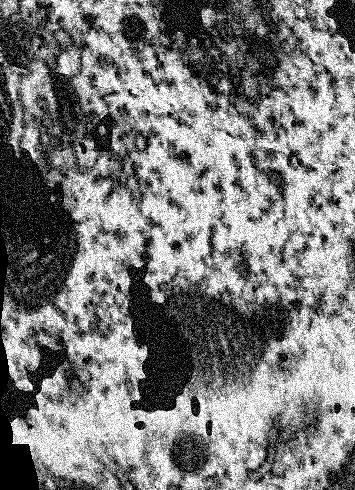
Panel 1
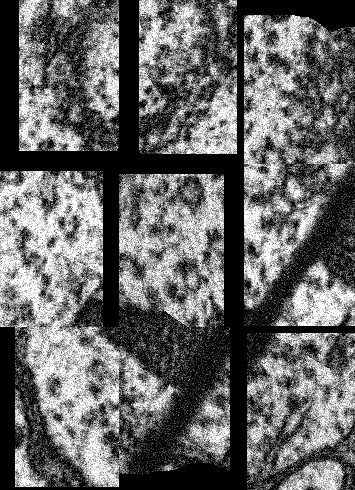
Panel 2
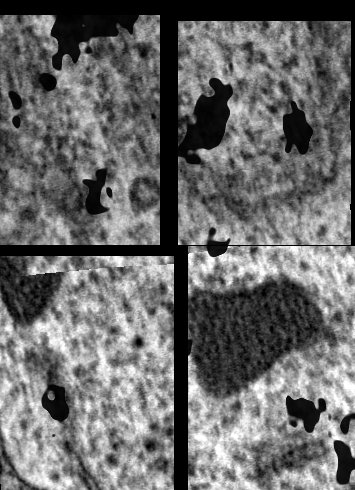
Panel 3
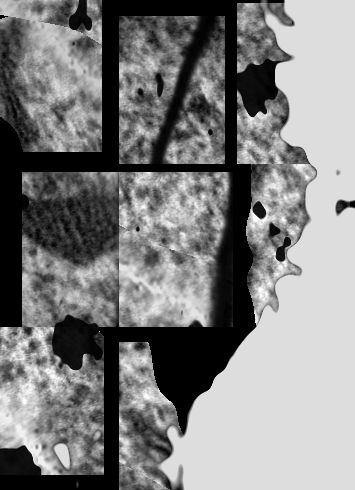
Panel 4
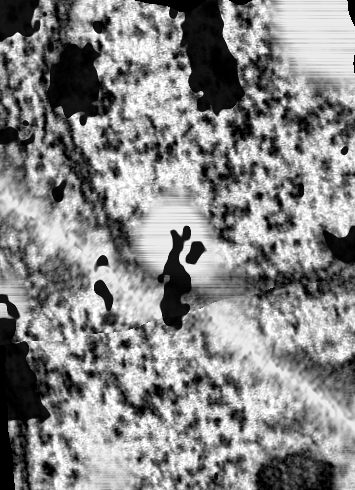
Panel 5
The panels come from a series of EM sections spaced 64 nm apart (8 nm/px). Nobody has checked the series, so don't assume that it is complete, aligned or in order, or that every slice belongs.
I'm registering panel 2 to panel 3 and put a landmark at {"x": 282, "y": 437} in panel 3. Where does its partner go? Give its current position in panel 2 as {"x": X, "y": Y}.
{"x": 134, "y": 434}

